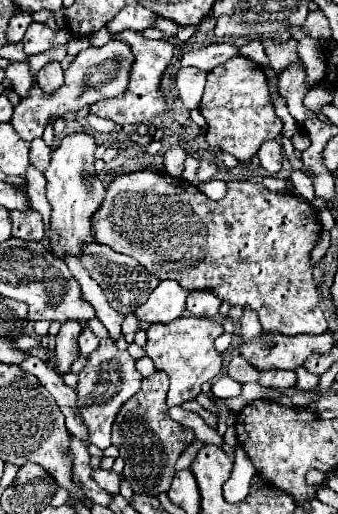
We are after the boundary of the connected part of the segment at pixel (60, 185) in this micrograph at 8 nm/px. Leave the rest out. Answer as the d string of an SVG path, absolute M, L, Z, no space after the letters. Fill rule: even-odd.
M73 132L61 138L61 144L51 152L51 162L45 170L47 178L47 200L53 208L51 212L51 248L55 256L79 256L83 242L93 242L93 234L89 232L89 218L99 208L105 196L105 186L97 178L93 162L95 162L95 138L87 132Z

